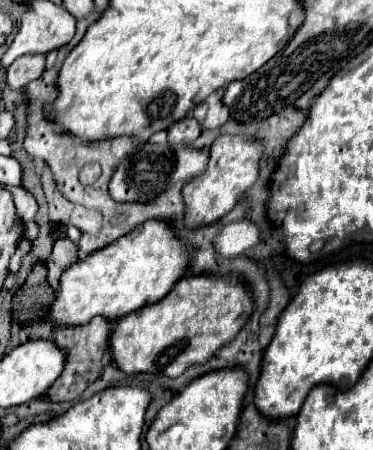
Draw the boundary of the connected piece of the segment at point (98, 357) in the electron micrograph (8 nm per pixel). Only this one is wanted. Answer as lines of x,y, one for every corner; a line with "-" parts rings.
93,318
91,322
87,322
83,326
61,326
55,330
53,342
57,342
59,348
65,352
65,368
63,368
61,376
51,384
49,392
43,394
45,400
63,402
63,400
75,400
83,394
83,390
101,372
101,362
105,356
109,332
111,332
111,326
109,326
109,320
105,320
105,318

